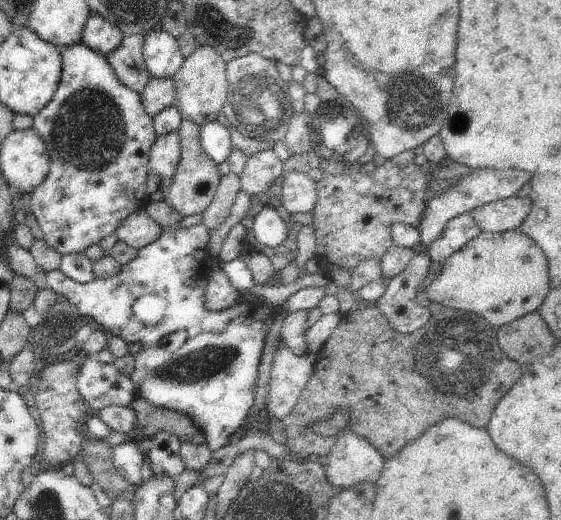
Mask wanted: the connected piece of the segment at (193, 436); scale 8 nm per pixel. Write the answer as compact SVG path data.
M137 397L128 407L138 416L138 425L144 431L144 436L154 437L158 432L167 431L177 437L180 444L205 444L204 433L196 427L190 418L172 410L157 408L145 399Z

